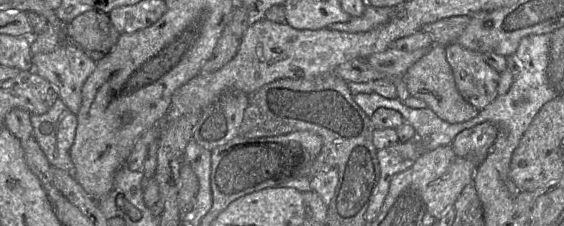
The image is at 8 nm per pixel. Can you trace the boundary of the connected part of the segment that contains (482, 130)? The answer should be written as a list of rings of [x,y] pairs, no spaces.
[[[484,122],[459,133],[452,142],[455,154],[473,161],[479,166],[493,149],[499,127]]]

